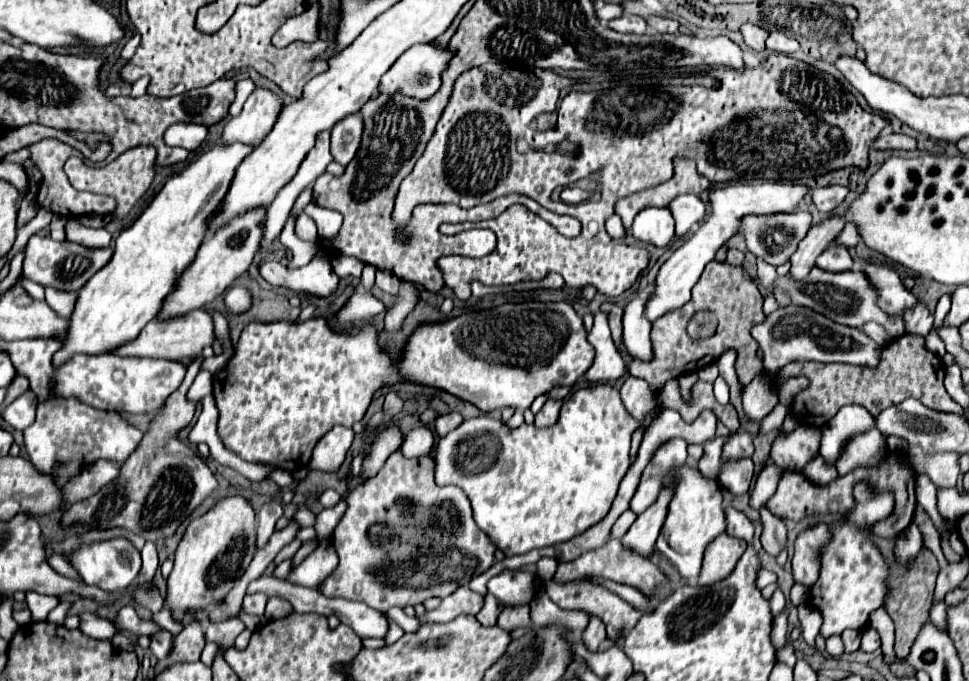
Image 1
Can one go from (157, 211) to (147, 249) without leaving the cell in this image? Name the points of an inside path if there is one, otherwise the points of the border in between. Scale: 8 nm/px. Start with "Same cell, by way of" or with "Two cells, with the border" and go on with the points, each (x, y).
Same cell, by way of (148, 249)

